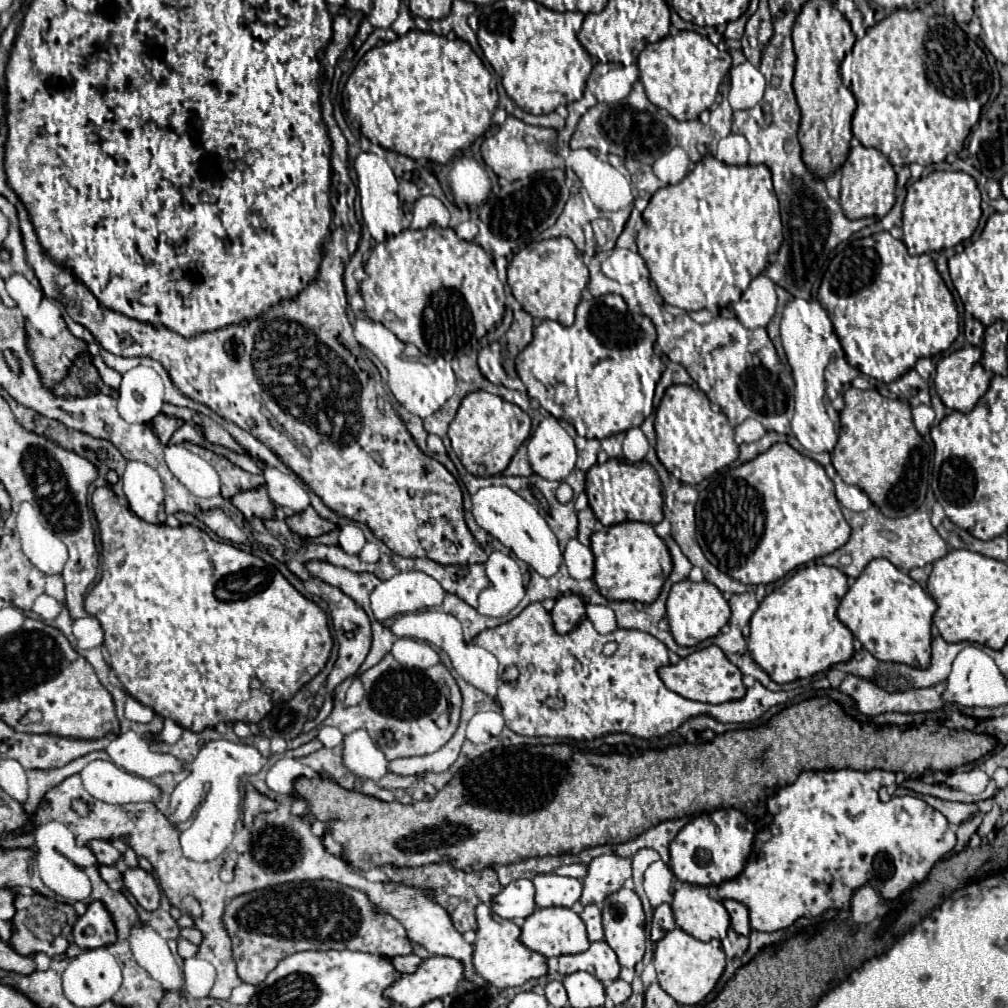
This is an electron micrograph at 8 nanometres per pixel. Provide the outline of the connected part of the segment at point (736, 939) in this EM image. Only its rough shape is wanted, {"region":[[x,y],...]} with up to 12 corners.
{"region":[[728,930],[734,956],[742,956],[748,948],[746,936]]}

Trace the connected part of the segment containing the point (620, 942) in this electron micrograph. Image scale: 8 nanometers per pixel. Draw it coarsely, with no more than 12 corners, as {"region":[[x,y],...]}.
{"region":[[620,888],[602,906],[604,942],[632,970],[646,944],[642,902]]}

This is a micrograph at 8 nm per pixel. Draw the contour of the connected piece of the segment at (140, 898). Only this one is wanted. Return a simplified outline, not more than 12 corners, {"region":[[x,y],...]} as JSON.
{"region":[[142,868],[124,872],[124,886],[144,910],[156,910],[160,890]]}

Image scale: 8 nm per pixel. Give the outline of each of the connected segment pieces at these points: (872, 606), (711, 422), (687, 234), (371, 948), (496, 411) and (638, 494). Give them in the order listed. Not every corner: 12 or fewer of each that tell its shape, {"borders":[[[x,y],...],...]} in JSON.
{"borders":[[[886,558],[836,616],[874,658],[930,662],[932,596]],[[670,386],[655,411],[656,454],[684,484],[738,458],[708,396]],[[704,156],[642,212],[666,304],[718,314],[782,244],[770,170]],[[290,882],[226,902],[238,976],[302,950],[410,954],[360,890]],[[470,392],[448,428],[474,476],[506,470],[530,416]],[[610,458],[586,474],[604,526],[662,520],[662,484],[646,460]]]}

